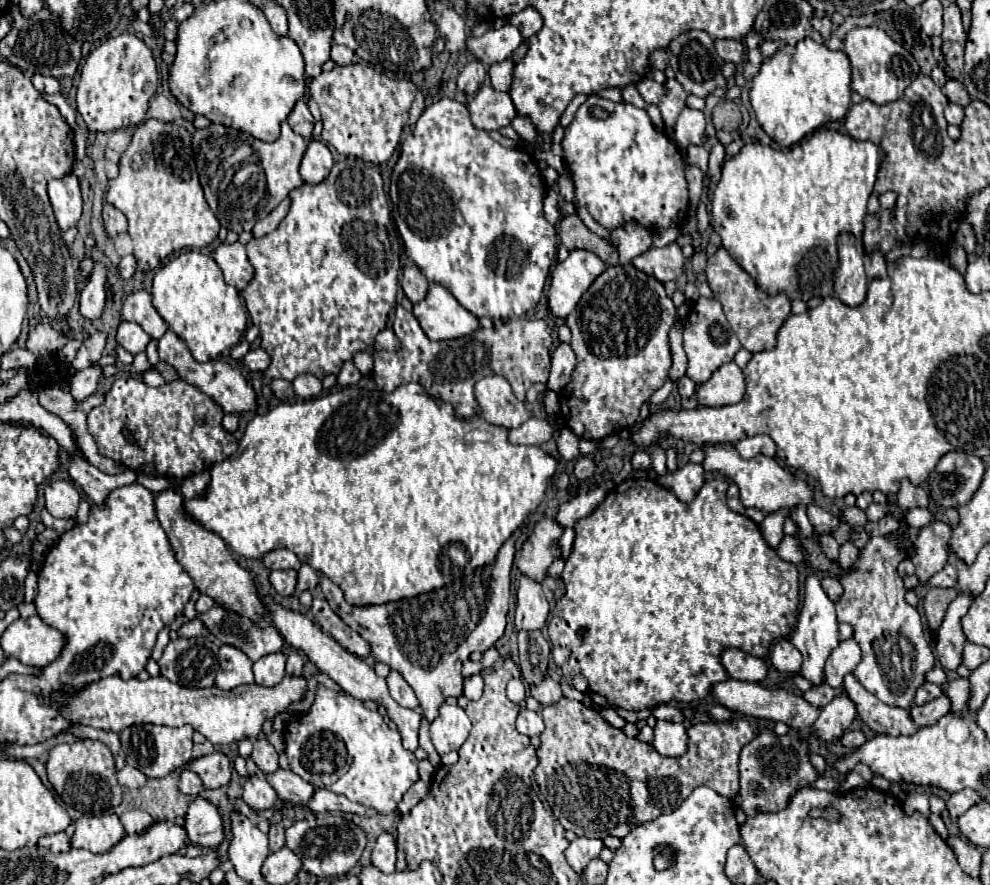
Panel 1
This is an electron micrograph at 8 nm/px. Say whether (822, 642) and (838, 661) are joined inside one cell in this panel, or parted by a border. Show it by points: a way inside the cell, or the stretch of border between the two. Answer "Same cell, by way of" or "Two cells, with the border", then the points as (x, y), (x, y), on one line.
Two cells, with the border (823, 682), (826, 661), (830, 653), (841, 642)

